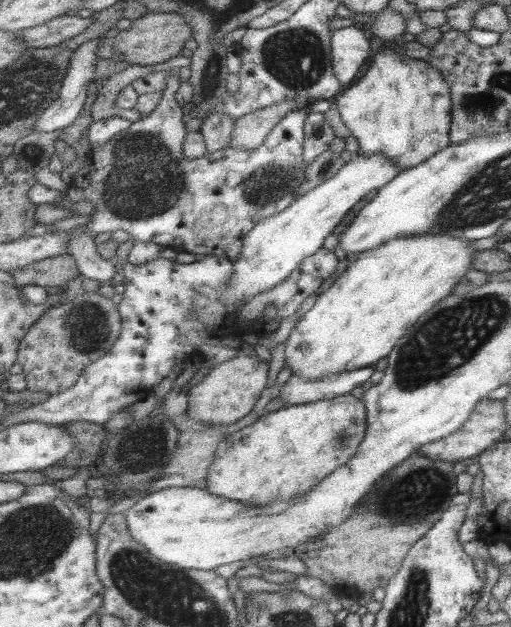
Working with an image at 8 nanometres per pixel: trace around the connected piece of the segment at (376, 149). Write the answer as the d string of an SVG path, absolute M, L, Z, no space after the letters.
M396 41L396 48L389 47L386 42L368 61L370 66L358 82L346 88L342 94L333 99L339 111L342 123L350 131L350 135L358 142L359 155L384 155L396 167L408 169L426 161L436 151L450 145L449 127L451 122L451 103L449 85L444 82L438 69L420 59L402 57L402 43Z

